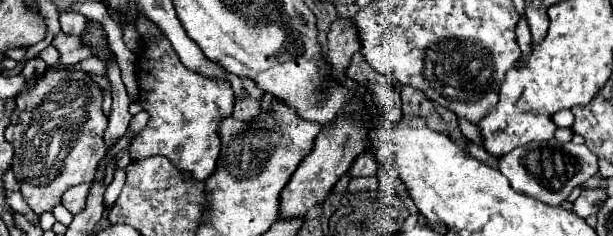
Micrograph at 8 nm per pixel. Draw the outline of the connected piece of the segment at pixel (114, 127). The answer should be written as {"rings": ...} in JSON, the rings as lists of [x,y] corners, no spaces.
{"rings":[[[112,62],[108,66],[108,72],[106,76],[110,78],[112,82],[112,114],[108,118],[108,128],[104,132],[104,142],[106,142],[106,148],[112,150],[114,144],[118,142],[118,138],[124,136],[124,132],[128,130],[128,124],[132,120],[130,112],[128,112],[128,106],[130,106],[130,98],[128,98],[128,92],[126,92],[126,86],[122,84],[122,78],[120,78],[120,68],[116,62]]]}

